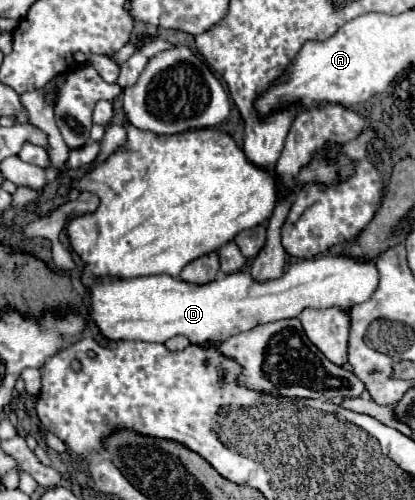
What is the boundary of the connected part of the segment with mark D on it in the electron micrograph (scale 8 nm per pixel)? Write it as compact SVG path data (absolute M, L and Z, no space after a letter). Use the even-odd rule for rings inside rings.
M319 256L313 260L299 260L291 264L281 278L269 280L269 282L255 282L247 272L233 272L223 274L217 280L195 286L187 284L183 280L177 280L169 274L157 274L157 276L137 276L137 278L125 278L125 280L105 280L89 288L89 314L101 334L107 340L119 342L119 340L143 340L143 342L167 342L169 338L183 334L191 342L203 342L209 340L215 344L215 350L221 342L225 342L231 336L237 336L241 332L247 332L255 328L257 324L295 318L305 308L329 308L329 306L341 306L349 310L355 304L365 302L373 290L377 288L377 268L373 262L361 262L347 256Z

